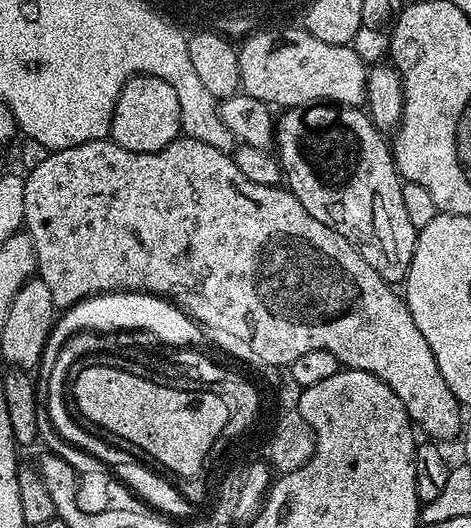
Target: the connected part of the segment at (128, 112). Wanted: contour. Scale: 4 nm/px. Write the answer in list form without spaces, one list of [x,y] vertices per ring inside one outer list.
[[[134,75],[117,94],[109,135],[114,143],[139,153],[163,149],[182,134],[183,124],[179,109],[179,91],[176,86],[154,75]]]

